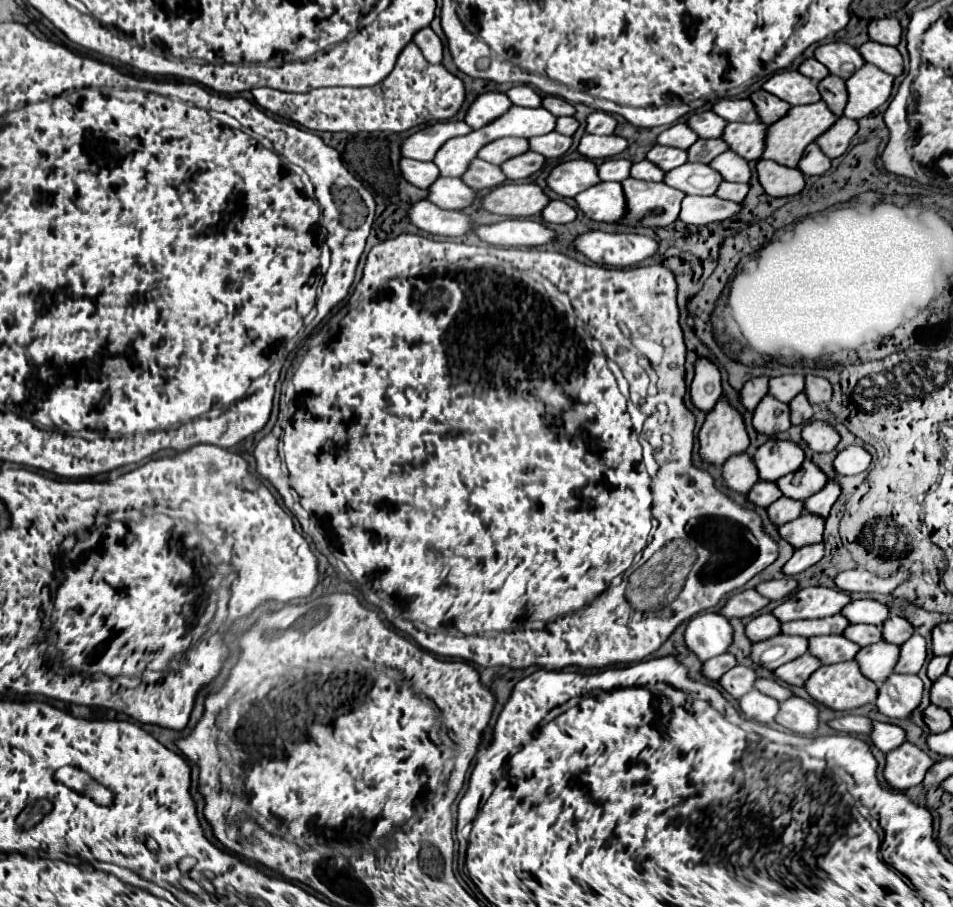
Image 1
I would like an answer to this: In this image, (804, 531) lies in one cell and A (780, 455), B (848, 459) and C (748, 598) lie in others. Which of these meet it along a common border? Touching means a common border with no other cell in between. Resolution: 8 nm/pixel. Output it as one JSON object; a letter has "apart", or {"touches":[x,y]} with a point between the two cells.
{"A":"apart","B":"apart","C":"apart"}

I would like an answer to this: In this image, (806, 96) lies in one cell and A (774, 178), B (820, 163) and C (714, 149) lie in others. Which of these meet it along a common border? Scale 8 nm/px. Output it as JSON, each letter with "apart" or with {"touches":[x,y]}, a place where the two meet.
{"A":"apart","B":"apart","C":"apart"}

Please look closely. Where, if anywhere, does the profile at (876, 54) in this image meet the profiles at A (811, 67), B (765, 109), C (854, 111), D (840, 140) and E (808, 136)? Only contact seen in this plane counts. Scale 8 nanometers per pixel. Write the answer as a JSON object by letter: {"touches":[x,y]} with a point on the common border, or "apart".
{"A":"apart","B":"apart","C":{"touches":[880,69]},"D":"apart","E":"apart"}

